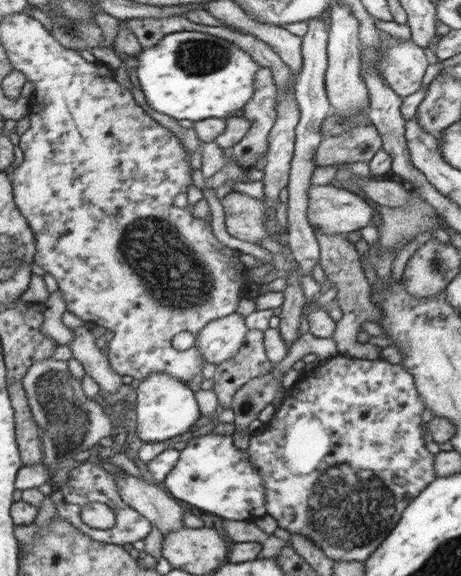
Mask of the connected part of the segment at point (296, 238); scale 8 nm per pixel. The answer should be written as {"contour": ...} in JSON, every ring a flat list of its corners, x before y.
{"contour":[[320,16,309,18,306,20,307,30,300,41,300,55,302,56,302,64,300,71,295,75,295,104,299,109,299,121,295,125,295,143,293,157,290,162,288,173,287,203,286,203,286,220,287,231,285,233,286,243,292,254,292,259,296,261,299,272,301,274,309,274,313,266,318,263,319,244,315,240,312,227,308,223,306,216,307,190,311,186,309,178,311,172,315,169,313,165,313,154,316,147,319,146,323,139,319,135,319,126,323,124,323,120,330,115,331,108,326,97,324,89,324,73,327,65,326,62,326,43,328,38,327,26]]}

